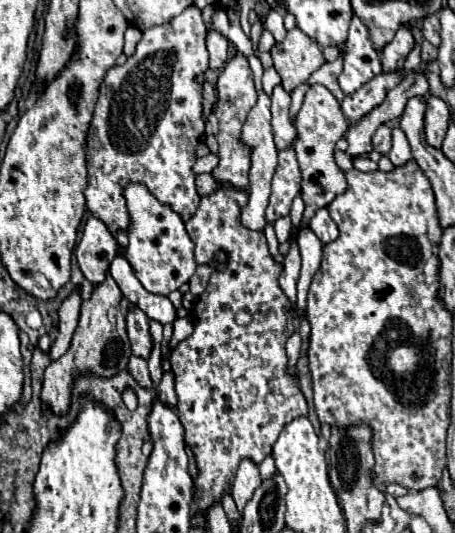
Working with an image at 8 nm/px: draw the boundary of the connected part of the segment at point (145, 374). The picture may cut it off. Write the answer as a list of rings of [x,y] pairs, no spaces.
[[[131,356],[129,360],[129,372],[131,376],[143,386],[143,388],[153,388],[153,380],[149,376],[149,370],[147,370],[147,360],[139,358],[139,356]]]

